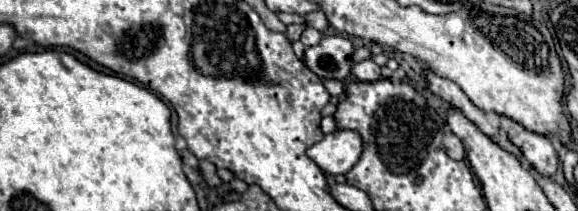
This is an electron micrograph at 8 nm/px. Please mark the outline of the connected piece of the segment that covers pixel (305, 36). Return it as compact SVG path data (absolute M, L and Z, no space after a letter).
M307 26L303 30L303 34L301 34L303 46L315 46L315 44L319 44L319 40L321 40L321 32L315 30L315 28L311 28L311 26Z

